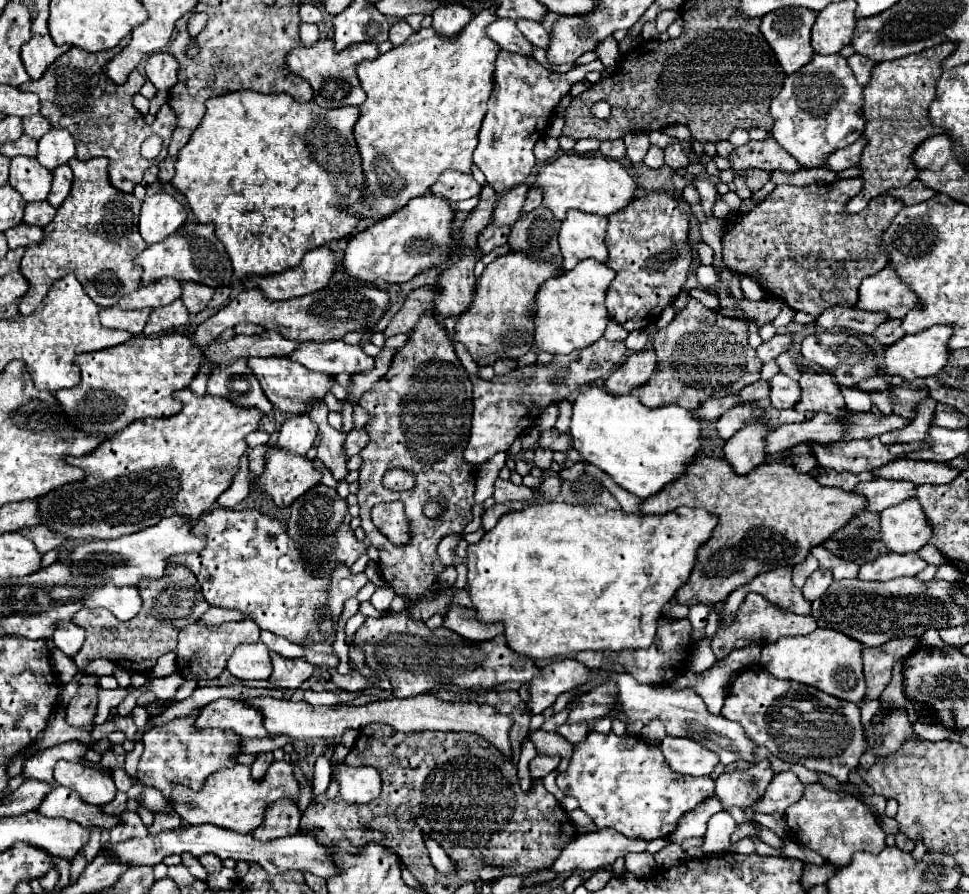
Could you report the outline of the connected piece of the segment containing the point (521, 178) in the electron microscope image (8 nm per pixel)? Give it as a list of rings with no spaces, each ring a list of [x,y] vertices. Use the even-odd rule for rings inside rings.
[[[500,51],[498,53],[498,59],[496,59],[496,85],[494,85],[494,91],[488,99],[488,113],[486,113],[486,119],[482,123],[482,129],[480,129],[480,143],[474,151],[474,165],[486,175],[486,183],[498,193],[498,195],[504,195],[506,191],[510,191],[512,187],[520,185],[520,183],[526,183],[526,179],[530,177],[534,165],[536,165],[536,159],[534,159],[534,143],[544,137],[546,133],[546,123],[550,119],[550,115],[554,113],[558,101],[570,91],[570,87],[584,79],[584,75],[588,71],[600,71],[602,63],[600,61],[592,61],[588,65],[580,65],[580,67],[574,67],[572,71],[560,75],[560,73],[552,73],[552,71],[546,71],[538,61],[534,59],[528,59],[524,55],[518,55],[518,53],[510,53],[510,51]]]

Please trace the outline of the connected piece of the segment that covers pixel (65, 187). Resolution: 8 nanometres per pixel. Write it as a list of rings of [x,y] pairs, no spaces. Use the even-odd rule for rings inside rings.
[[[60,165],[58,169],[52,171],[54,181],[52,181],[52,191],[48,195],[48,203],[54,207],[60,207],[62,201],[66,199],[66,195],[70,193],[72,187],[72,169],[68,165]]]

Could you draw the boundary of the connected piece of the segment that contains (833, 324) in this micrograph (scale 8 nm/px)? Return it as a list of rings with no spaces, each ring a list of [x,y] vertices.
[[[830,307],[826,309],[816,323],[832,333],[838,331],[858,331],[858,333],[874,333],[880,323],[888,321],[888,315],[884,311],[858,311],[858,307]]]

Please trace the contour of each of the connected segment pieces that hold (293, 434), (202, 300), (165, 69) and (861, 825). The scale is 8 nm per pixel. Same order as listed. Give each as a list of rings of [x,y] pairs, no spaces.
[[[296,415],[282,423],[278,431],[278,447],[296,455],[304,455],[314,445],[316,435],[318,427],[314,427],[314,421],[306,419],[306,415]]]
[[[182,283],[182,297],[180,299],[192,315],[200,313],[208,305],[212,295],[214,295],[214,289],[202,287],[200,283]]]
[[[154,53],[146,61],[146,77],[158,91],[170,91],[176,83],[178,61],[170,53]]]
[[[820,783],[806,785],[806,791],[800,799],[800,817],[808,817],[808,825],[800,825],[800,829],[788,829],[790,839],[796,839],[798,843],[820,853],[834,867],[848,865],[852,855],[858,851],[880,853],[886,847],[886,833],[882,831],[878,817],[860,799],[844,791],[826,789]]]

